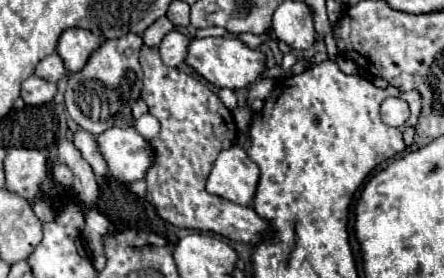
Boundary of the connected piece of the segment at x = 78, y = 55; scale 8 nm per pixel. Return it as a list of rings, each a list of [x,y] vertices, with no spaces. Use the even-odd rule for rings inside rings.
[[[66,29],[58,41],[56,53],[64,59],[68,71],[80,71],[102,39],[86,29]]]

